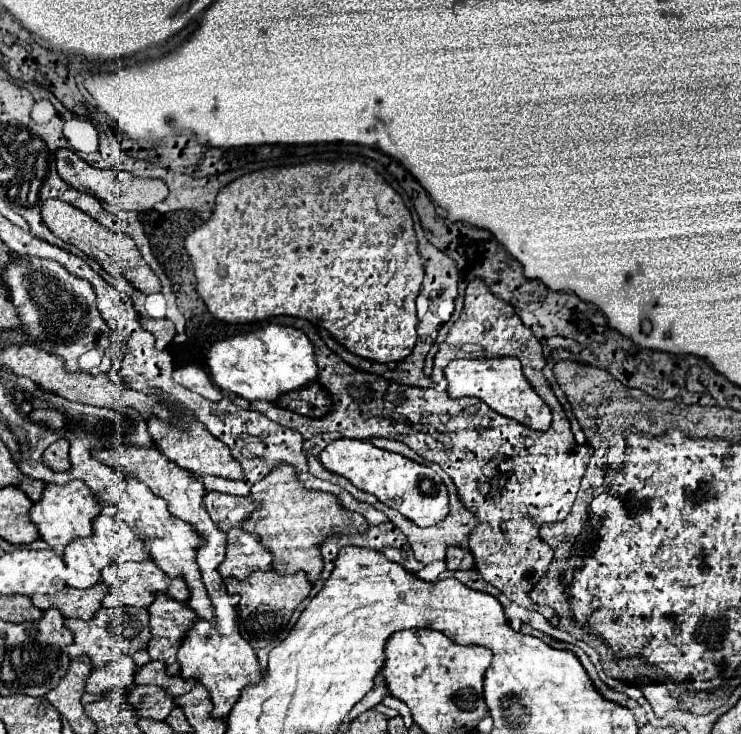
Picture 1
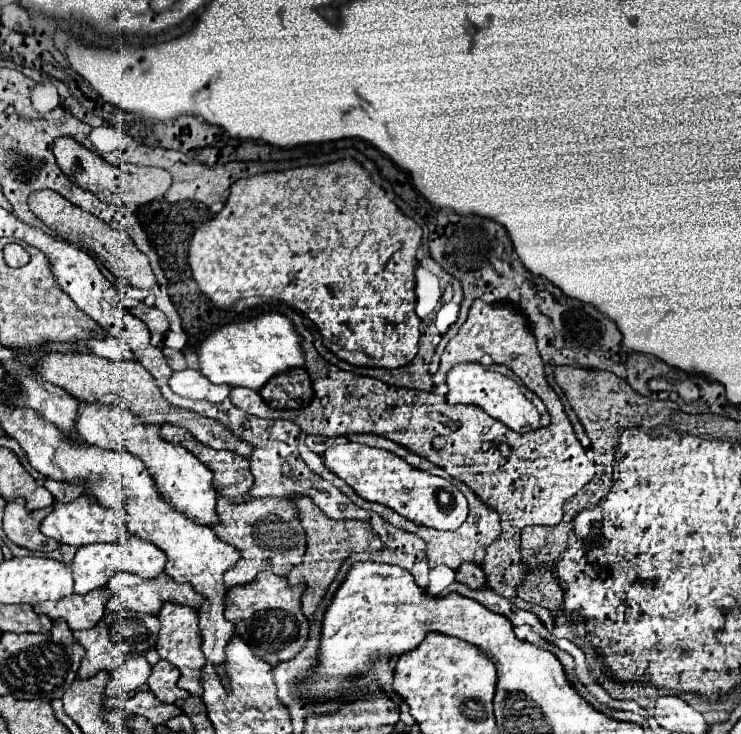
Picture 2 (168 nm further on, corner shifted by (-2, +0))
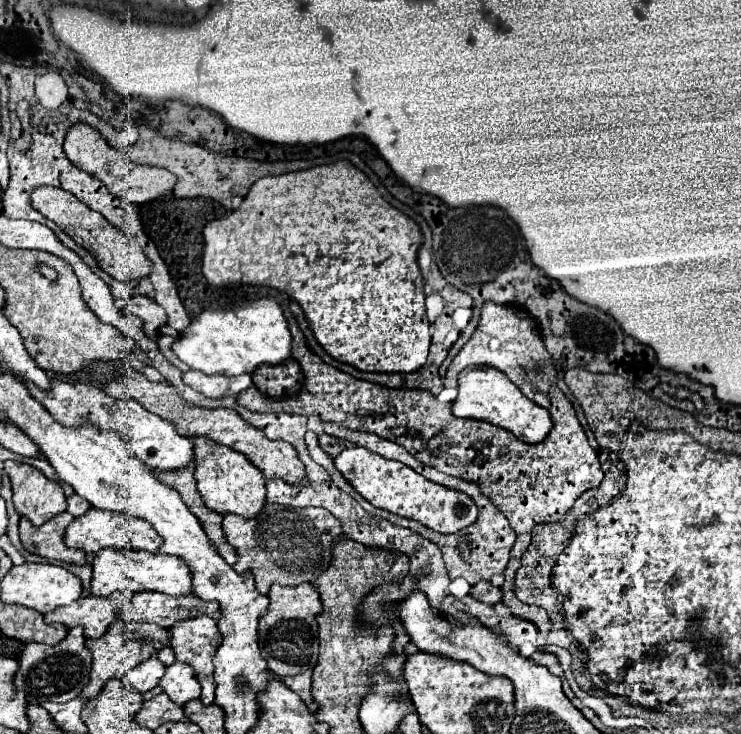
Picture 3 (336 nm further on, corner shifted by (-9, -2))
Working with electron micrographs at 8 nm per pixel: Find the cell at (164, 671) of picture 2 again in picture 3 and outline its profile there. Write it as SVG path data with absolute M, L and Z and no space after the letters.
M176 661L170 667L166 667L166 673L158 685L178 705L200 697L200 683L196 681L196 675L188 663Z

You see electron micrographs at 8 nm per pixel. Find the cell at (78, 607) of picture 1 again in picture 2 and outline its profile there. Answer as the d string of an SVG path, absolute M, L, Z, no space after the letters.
M107 587L95 589L87 595L69 595L59 601L45 601L35 607L35 613L47 615L51 621L65 619L71 631L79 629L91 629L95 627L105 611L105 603L111 599L111 593Z

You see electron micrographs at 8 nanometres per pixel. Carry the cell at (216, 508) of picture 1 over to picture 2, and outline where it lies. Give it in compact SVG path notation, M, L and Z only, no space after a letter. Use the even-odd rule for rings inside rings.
M219 497L215 513L219 517L217 525L213 525L215 535L221 541L243 551L243 559L237 563L237 567L225 573L225 585L229 589L239 585L249 585L251 581L255 581L257 573L261 571L271 571L275 575L287 577L289 571L303 561L307 549L307 535L299 521L299 509L291 499L247 497L243 503L231 503L225 497ZM249 543L251 543L251 551L249 551Z

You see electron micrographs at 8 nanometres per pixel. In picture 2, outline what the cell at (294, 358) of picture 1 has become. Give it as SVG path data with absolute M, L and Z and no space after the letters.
M263 311L247 321L227 323L211 331L197 349L197 365L199 371L215 385L227 383L259 391L273 375L293 367L303 367L301 337L285 315L277 311Z

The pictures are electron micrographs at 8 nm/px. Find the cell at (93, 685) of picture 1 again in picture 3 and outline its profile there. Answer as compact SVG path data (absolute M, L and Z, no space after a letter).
M150 657L146 661L142 661L138 667L134 667L126 677L124 677L124 683L130 685L132 689L136 689L138 693L146 693L150 689L154 689L160 681L160 677L164 675L164 665L156 659L156 657Z

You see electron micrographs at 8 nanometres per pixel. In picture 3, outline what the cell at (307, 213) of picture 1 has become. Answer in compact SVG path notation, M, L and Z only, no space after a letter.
M336 161L254 181L236 211L204 227L202 273L216 289L254 285L288 293L304 309L318 343L336 361L360 371L412 373L426 363L430 347L424 279L418 269L420 245L420 227L392 207L366 173L350 161Z

